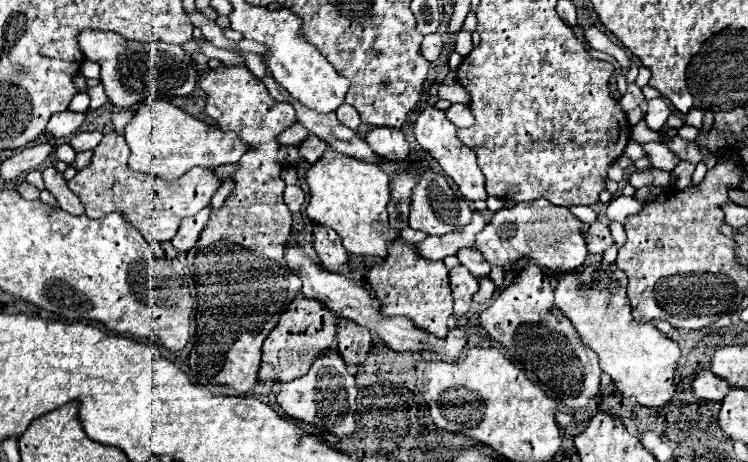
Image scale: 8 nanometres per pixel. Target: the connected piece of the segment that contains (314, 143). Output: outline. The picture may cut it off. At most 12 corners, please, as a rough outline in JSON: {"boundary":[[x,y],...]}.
{"boundary":[[308,135],[298,153],[306,163],[316,163],[326,151],[326,143]]}

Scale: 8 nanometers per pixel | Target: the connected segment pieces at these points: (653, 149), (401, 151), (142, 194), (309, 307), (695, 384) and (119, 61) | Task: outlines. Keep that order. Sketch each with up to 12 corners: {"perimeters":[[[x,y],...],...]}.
{"perimeters":[[[646,143],[652,167],[672,171],[680,163],[664,143]],[[370,127],[366,143],[390,161],[408,157],[410,145],[394,127]],[[108,133],[68,181],[90,219],[122,211],[170,241],[220,189],[212,169],[174,181],[136,173]],[[298,295],[262,345],[260,379],[292,381],[336,345],[334,319]],[[698,369],[692,389],[698,399],[722,401],[728,383]],[[112,31],[78,37],[120,109],[188,95],[198,83],[180,45]]]}

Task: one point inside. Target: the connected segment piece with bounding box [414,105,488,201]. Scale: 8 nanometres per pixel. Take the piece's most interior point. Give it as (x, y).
(433, 131)

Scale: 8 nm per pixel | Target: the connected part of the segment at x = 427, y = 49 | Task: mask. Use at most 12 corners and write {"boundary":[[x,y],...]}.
{"boundary":[[440,33],[424,35],[422,55],[438,59],[442,51]]}

